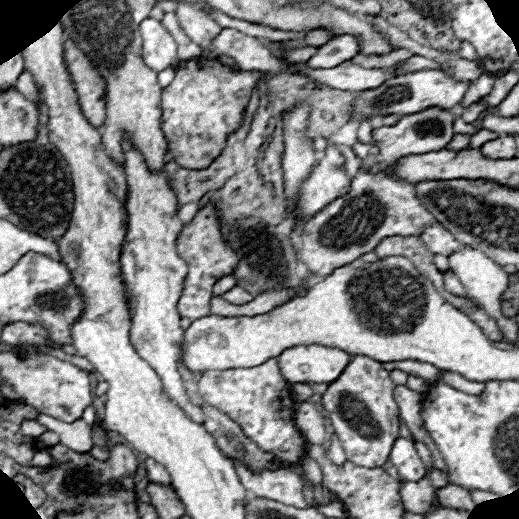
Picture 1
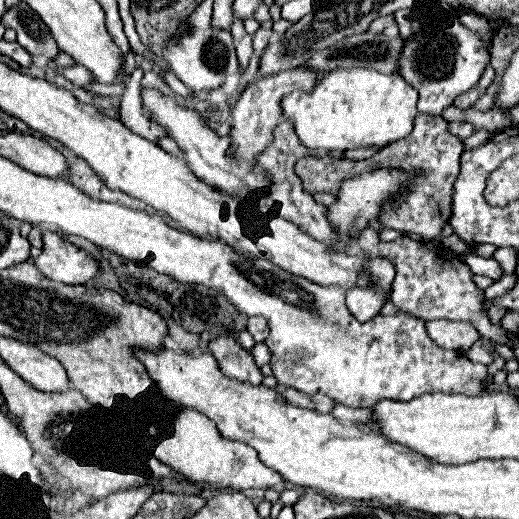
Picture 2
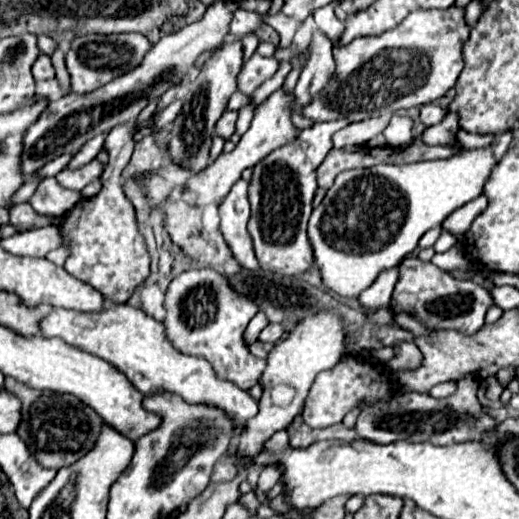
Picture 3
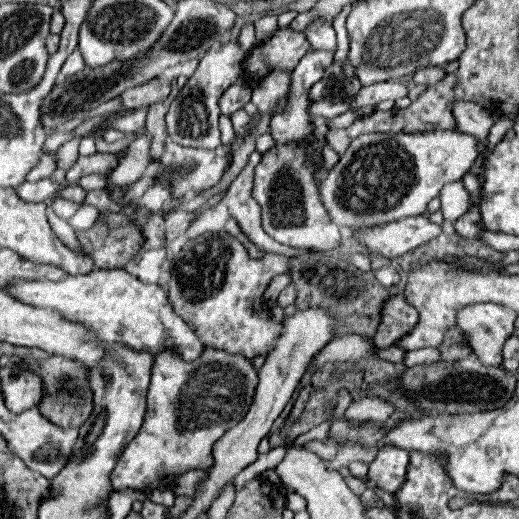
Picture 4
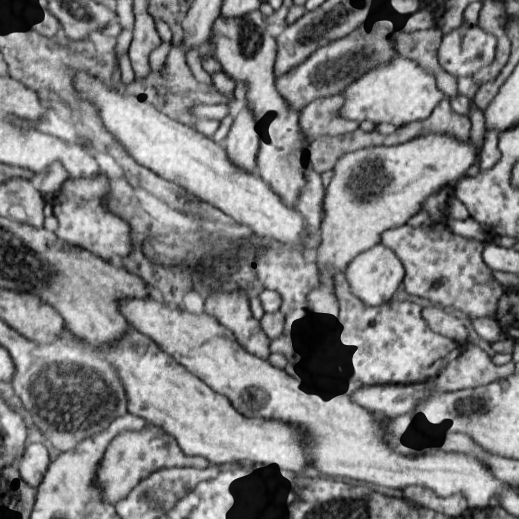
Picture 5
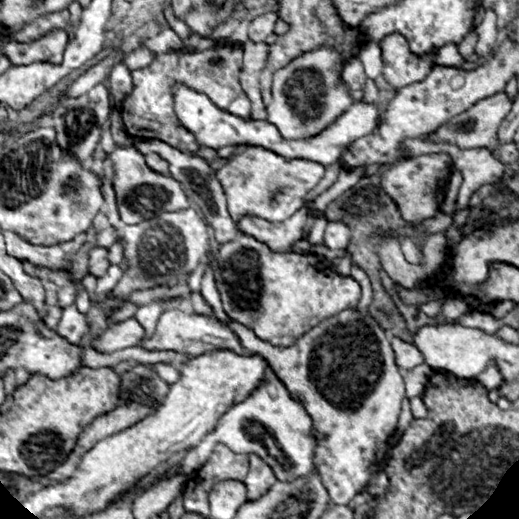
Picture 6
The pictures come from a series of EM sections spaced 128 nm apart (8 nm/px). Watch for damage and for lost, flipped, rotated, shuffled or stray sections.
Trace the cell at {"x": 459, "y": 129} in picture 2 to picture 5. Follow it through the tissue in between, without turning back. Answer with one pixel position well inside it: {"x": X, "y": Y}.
{"x": 461, "y": 105}

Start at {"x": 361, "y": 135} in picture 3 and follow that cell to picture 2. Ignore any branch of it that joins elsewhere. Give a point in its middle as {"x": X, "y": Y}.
{"x": 288, "y": 200}

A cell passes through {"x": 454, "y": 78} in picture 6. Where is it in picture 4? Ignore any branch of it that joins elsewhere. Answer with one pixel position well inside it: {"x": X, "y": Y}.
{"x": 438, "y": 291}

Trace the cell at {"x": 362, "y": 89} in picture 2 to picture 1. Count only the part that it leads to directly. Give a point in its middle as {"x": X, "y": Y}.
{"x": 484, "y": 281}

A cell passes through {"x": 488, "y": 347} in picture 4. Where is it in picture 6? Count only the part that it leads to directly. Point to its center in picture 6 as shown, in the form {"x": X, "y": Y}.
{"x": 477, "y": 127}

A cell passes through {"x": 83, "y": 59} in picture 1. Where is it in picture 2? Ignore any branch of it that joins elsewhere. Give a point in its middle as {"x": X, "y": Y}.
{"x": 33, "y": 365}

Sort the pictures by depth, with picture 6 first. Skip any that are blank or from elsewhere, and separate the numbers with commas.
6, 4, 3, 1, 5, 2

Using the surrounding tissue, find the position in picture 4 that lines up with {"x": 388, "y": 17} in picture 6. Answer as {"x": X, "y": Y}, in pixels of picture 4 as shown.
{"x": 494, "y": 178}

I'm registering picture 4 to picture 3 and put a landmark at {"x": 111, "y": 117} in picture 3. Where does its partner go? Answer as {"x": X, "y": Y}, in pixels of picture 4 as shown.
{"x": 117, "y": 85}

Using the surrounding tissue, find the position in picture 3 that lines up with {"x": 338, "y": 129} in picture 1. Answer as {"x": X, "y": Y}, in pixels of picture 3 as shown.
{"x": 197, "y": 151}

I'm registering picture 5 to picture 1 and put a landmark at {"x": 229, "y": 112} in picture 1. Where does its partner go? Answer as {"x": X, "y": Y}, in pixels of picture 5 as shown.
{"x": 124, "y": 195}

